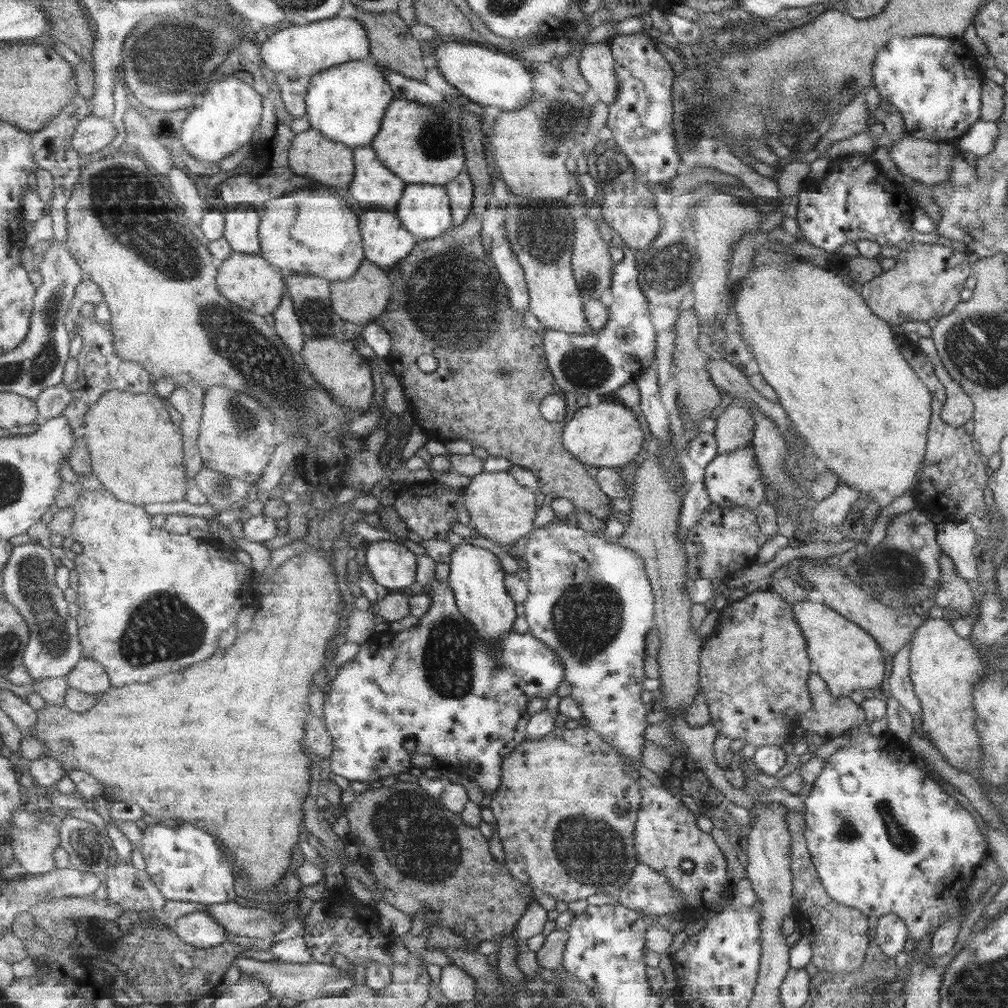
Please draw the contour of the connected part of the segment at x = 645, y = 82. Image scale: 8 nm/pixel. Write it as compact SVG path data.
M644 30L638 33L621 34L611 42L614 58L616 58L616 78L620 82L620 93L616 103L611 106L609 127L614 130L615 141L621 151L630 158L636 169L648 177L653 190L664 189L667 182L671 182L674 176L678 176L680 168L680 152L677 150L677 140L674 137L675 103L674 86L676 85L676 73L679 73L672 61L664 56L662 50L658 50L658 40Z

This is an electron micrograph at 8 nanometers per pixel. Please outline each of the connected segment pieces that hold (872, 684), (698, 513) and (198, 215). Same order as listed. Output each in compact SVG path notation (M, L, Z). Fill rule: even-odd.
M808 600L791 604L807 643L813 671L822 677L832 696L849 697L854 690L876 688L882 683L886 672L884 651L872 635L826 605Z
M704 479L692 483L688 494L685 496L684 510L682 510L682 518L680 518L682 539L688 541L688 535L694 526L698 525L698 519L702 517L702 513L706 512L711 503Z
M176 168L170 174L172 186L178 192L178 203L185 209L185 217L191 225L202 226L204 218L208 213L206 200L200 196L198 186L192 182L192 176L186 174L184 168Z

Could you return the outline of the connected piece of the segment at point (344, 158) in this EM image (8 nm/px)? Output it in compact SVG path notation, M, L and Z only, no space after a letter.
M309 129L302 132L294 140L290 153L292 168L298 175L314 179L323 187L344 188L350 191L354 180L357 178L356 149L344 142L337 142L327 138L321 131Z

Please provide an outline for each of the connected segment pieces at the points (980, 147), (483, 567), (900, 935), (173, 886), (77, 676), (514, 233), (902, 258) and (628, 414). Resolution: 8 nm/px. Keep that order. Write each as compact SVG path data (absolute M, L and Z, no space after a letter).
M978 120L970 126L970 129L958 140L960 152L972 152L974 156L988 156L994 151L1000 128L997 121Z
M471 542L459 545L452 553L450 583L457 595L458 605L463 614L478 628L479 638L499 646L499 640L514 632L514 622L518 618L514 598L506 584L507 572L502 560L486 548L475 546Z
M888 913L877 919L877 927L872 936L887 958L896 958L909 944L906 923L896 913Z
M188 824L148 825L144 831L142 853L147 862L147 871L154 882L162 889L168 900L198 902L207 906L234 902L236 895L236 877L229 857L216 844L212 834L198 825Z
M83 659L69 678L72 687L93 695L107 693L113 687L111 676L98 660Z
M510 191L510 196L507 198L509 199L509 202L505 201L506 205L506 229L508 230L509 238L511 238L511 242L513 243L513 248L515 251L515 254L518 256L518 259L520 259L520 262L522 263L522 266L524 269L526 269L527 274L527 280L528 280L528 286L530 290L530 296L532 300L531 304L531 311L533 314L541 321L542 327L541 327L541 333L544 335L546 332L550 332L550 330L562 330L566 332L570 332L570 334L592 334L594 335L597 333L596 331L592 330L592 325L590 325L590 319L588 319L588 315L586 315L586 297L582 296L581 286L579 285L579 282L577 281L575 270L573 266L573 260L574 260L574 254L575 254L575 239L576 239L576 219L572 214L570 214L569 204L566 200L555 200L550 198L524 198L524 196L518 196L518 194L515 194Z
M912 242L895 259L894 268L884 270L882 274L861 284L859 289L870 310L889 325L927 322L930 318L938 319L950 314L961 301L960 292L964 290L964 282L968 276L973 276L968 253L940 244Z
M601 401L596 407L588 405L580 409L565 428L566 447L577 455L582 462L599 468L621 468L625 467L626 464L631 464L636 460L636 456L642 452L644 440L646 440L644 430L642 430L642 424L640 424L637 414L624 404L607 401Z

